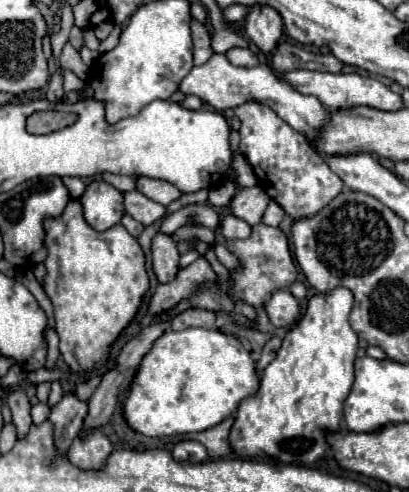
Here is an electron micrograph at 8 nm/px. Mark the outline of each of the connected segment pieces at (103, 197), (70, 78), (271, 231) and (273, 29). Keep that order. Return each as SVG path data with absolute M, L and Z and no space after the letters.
M103 180L91 182L79 200L83 204L87 224L91 224L95 230L111 228L125 214L123 194Z
M63 70L63 78L65 78L65 92L71 92L71 90L83 90L85 82L79 80L71 70Z
M257 224L253 226L253 232L245 240L227 240L227 248L241 260L243 268L237 272L231 272L231 278L235 280L233 290L229 290L231 298L241 298L251 306L263 306L267 302L267 296L279 288L289 288L297 278L297 268L289 252L289 242L285 234L279 228Z
M251 6L245 18L245 32L261 52L271 52L283 34L283 20L271 6Z

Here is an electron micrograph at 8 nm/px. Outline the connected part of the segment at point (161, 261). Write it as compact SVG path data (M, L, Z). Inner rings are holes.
M157 232L151 244L151 258L153 258L153 272L161 284L171 282L177 272L179 272L179 250L177 242L163 234Z

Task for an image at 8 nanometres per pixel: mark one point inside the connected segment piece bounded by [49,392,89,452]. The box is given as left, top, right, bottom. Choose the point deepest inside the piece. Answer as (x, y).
(68, 415)

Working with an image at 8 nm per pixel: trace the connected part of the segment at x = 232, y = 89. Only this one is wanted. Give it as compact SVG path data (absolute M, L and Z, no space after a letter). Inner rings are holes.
M213 54L203 66L193 66L193 70L179 84L179 90L183 94L199 96L217 112L223 112L225 108L235 108L247 100L267 104L291 128L305 134L307 140L315 138L315 134L323 126L323 112L327 112L327 108L315 96L303 96L295 92L295 88L291 88L289 84L283 84L283 80L279 80L279 76L269 66L259 64L255 68L239 68L233 66L225 54Z

